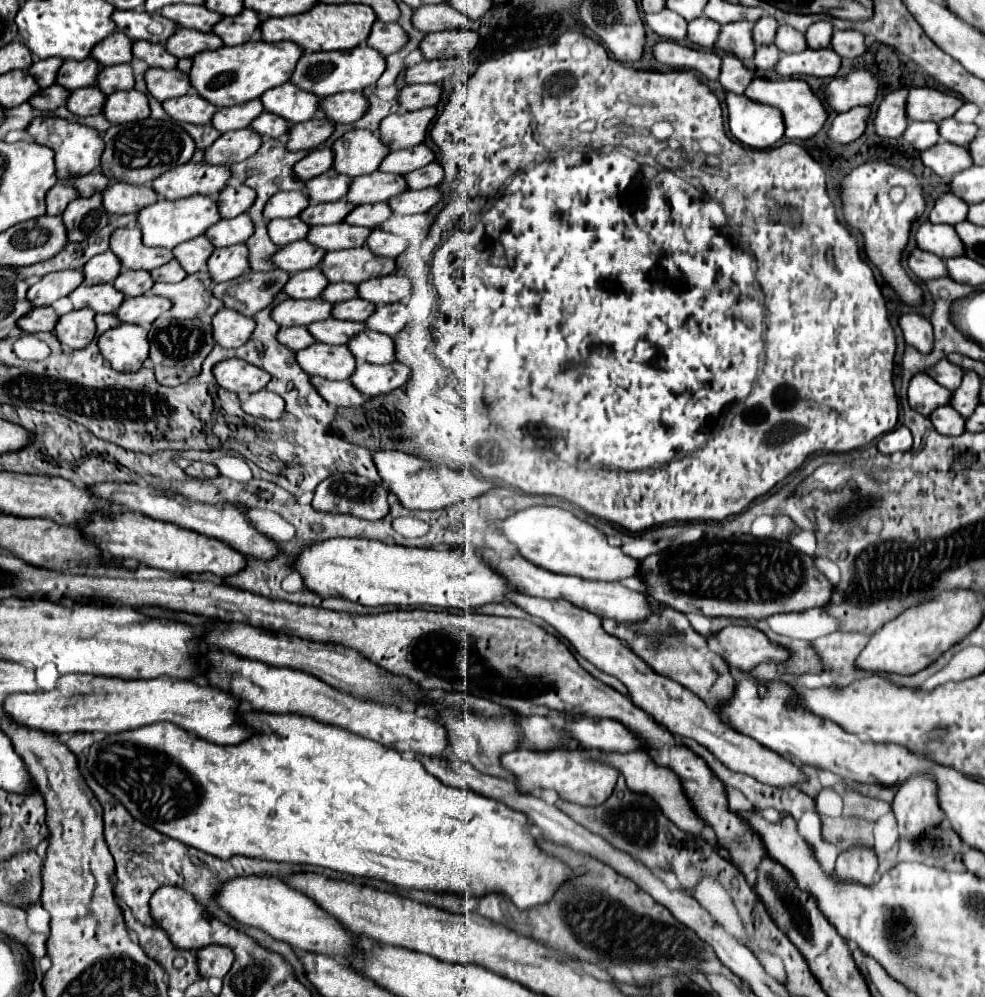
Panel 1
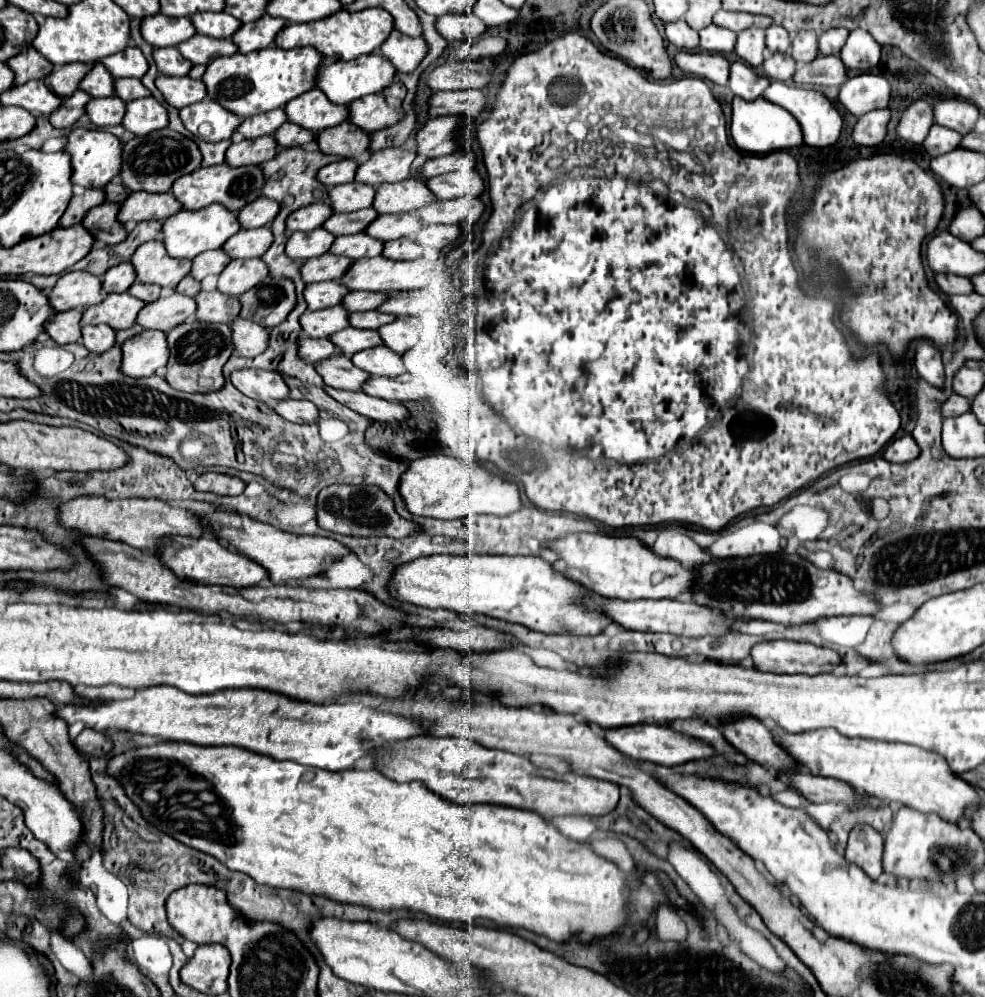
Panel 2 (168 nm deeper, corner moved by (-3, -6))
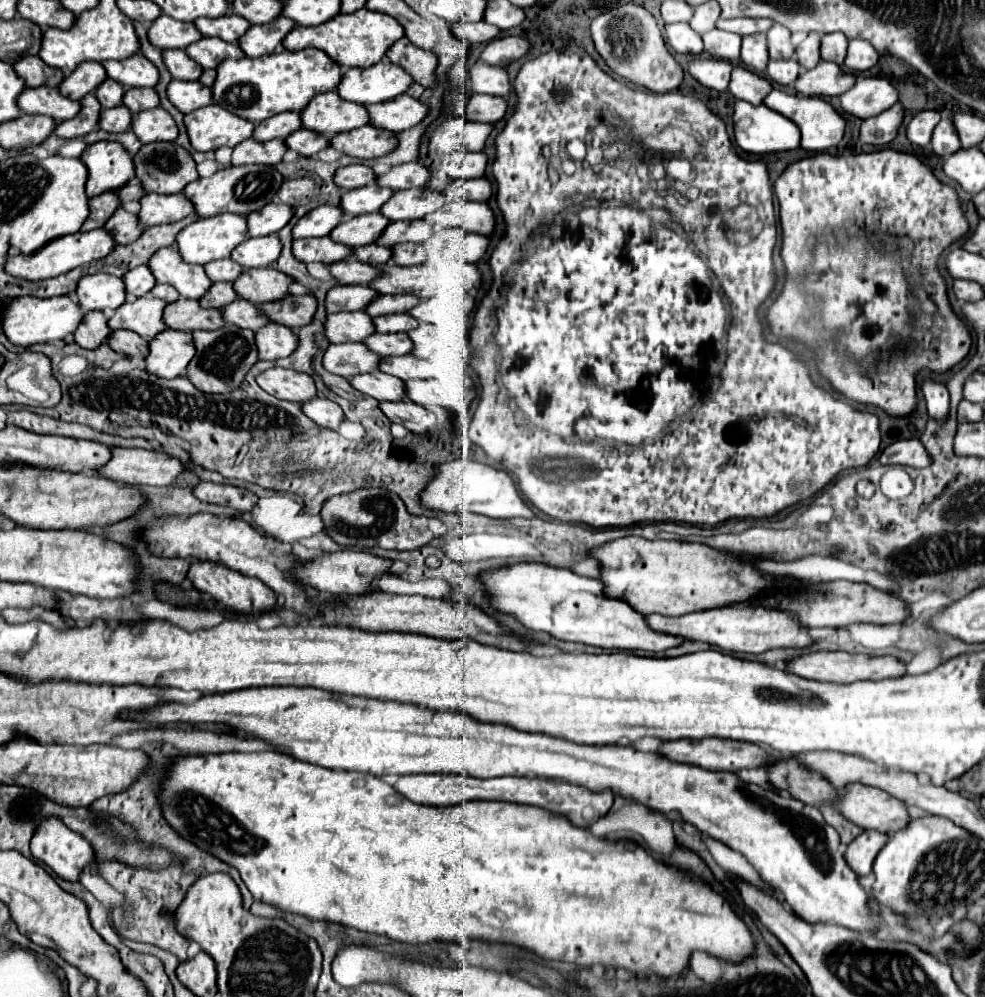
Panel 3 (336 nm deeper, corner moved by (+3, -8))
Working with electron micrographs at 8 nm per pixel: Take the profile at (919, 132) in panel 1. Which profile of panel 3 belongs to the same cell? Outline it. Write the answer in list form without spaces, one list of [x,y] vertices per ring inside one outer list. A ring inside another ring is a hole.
[[[944,116],[938,122],[938,126],[934,128],[932,150],[938,156],[948,156],[948,154],[954,154],[956,150],[960,150],[960,138],[958,138],[958,132],[956,132],[954,122],[952,122],[950,116]]]

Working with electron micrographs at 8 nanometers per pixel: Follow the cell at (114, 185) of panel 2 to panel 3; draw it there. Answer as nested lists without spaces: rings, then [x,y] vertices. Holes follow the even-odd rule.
[[[134,178],[134,180],[130,180],[124,188],[120,188],[118,194],[120,194],[122,207],[130,212],[130,214],[135,213],[136,216],[138,216],[140,210],[140,198],[146,194],[144,188],[142,188],[142,184],[138,184],[138,180]]]

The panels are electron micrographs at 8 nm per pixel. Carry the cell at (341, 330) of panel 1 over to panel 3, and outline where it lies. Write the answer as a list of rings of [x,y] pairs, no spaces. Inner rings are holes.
[[[374,334],[366,340],[366,346],[380,356],[406,356],[412,352],[414,344],[408,334]]]

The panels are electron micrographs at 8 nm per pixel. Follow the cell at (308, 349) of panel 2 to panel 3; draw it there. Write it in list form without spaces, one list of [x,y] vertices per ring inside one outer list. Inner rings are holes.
[[[362,342],[330,344],[324,352],[324,368],[332,374],[352,378],[356,374],[378,372],[382,356],[366,348]]]

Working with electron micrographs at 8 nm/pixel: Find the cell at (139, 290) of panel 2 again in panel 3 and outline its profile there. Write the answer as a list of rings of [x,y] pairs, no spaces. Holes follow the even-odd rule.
[[[158,284],[158,288],[154,288],[152,296],[158,296],[158,298],[162,298],[166,302],[176,302],[180,298],[178,290],[174,286],[170,286],[170,284]]]

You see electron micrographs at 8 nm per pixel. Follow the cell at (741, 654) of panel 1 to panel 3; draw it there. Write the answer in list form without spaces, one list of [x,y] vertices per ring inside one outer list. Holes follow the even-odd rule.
[[[812,652],[800,656],[786,664],[786,672],[794,672],[802,678],[818,680],[818,682],[836,682],[848,684],[856,680],[884,680],[884,678],[898,678],[906,674],[906,666],[896,656],[866,656],[866,654],[848,654],[848,652]]]

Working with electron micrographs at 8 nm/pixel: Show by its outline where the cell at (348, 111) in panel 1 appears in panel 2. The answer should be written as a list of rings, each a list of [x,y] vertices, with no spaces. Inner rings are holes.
[[[370,94],[370,96],[358,98],[348,106],[348,110],[350,110],[350,120],[358,128],[368,132],[376,132],[394,124],[402,114],[402,108],[388,106],[382,94]]]

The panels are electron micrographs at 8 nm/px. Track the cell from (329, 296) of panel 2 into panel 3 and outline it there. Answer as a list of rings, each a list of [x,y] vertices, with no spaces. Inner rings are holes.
[[[334,286],[328,292],[326,308],[330,314],[344,312],[344,310],[366,310],[368,304],[378,298],[380,292],[376,292],[370,286]]]

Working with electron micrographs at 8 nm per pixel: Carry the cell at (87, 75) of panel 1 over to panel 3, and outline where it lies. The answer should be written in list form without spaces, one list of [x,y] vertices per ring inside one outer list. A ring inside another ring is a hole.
[[[108,78],[104,84],[100,84],[100,88],[94,94],[100,100],[102,108],[116,108],[116,106],[122,104],[124,92],[126,90],[122,88],[122,84],[118,84],[118,82],[114,82],[114,80]]]

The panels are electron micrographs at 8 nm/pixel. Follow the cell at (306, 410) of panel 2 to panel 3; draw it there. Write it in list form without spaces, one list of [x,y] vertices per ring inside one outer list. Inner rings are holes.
[[[314,398],[314,400],[306,402],[304,412],[306,412],[306,416],[312,416],[318,426],[332,428],[332,430],[336,430],[344,420],[342,408],[328,398]]]

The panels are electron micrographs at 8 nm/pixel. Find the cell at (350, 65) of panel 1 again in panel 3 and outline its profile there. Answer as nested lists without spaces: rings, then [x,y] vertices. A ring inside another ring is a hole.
[[[382,58],[370,68],[350,68],[346,70],[338,94],[342,100],[358,104],[378,104],[404,94],[414,78],[400,66]]]

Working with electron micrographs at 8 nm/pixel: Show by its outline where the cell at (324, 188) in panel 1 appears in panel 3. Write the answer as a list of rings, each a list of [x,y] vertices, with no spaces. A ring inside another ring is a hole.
[[[368,184],[356,190],[348,190],[342,194],[342,210],[346,216],[360,216],[380,212],[380,208],[392,198],[392,188]]]

